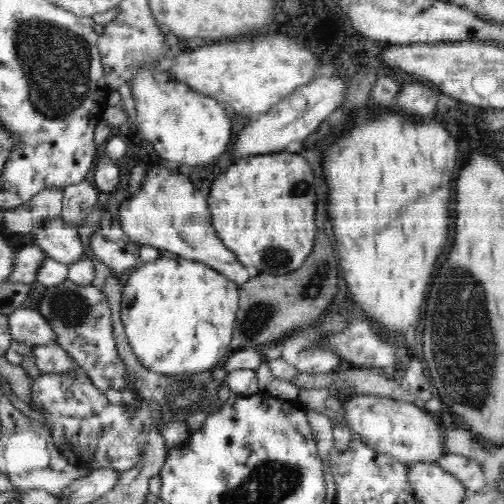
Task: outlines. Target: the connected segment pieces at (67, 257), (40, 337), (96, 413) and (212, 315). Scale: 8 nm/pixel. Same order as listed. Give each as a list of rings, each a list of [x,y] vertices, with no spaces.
[[[61,215],[56,216],[54,220],[51,218],[46,219],[50,219],[50,222],[46,222],[44,228],[36,232],[36,245],[34,246],[41,248],[41,251],[43,251],[49,258],[53,258],[62,264],[70,265],[72,262],[82,260],[85,255],[84,246],[78,230],[73,228],[72,225],[66,226]]]
[[[20,307],[7,317],[11,337],[16,342],[22,342],[30,348],[44,346],[44,344],[56,344],[56,336],[54,336],[48,321],[40,315],[40,311]]]
[[[74,369],[34,378],[32,398],[38,404],[38,410],[44,410],[44,416],[52,426],[51,436],[54,436],[56,449],[71,468],[89,468],[90,472],[112,468],[124,472],[141,460],[142,448],[152,431],[152,416],[146,404],[136,411],[128,411],[124,404],[111,404],[104,391],[96,388],[84,371]]]
[[[148,253],[144,263],[129,272],[120,301],[121,321],[133,353],[148,370],[158,374],[211,371],[226,360],[239,309],[239,290],[240,286],[222,272],[200,261]]]

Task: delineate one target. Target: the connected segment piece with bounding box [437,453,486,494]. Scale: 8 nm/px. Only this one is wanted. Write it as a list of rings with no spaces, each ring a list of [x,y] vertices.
[[[447,453],[437,460],[437,464],[458,479],[467,488],[469,494],[485,490],[486,478],[482,466],[477,461]]]

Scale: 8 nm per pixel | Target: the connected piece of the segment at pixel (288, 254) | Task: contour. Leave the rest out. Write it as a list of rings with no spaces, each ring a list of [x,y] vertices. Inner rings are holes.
[[[290,152],[248,156],[238,159],[236,164],[227,164],[226,172],[218,174],[212,182],[207,197],[212,224],[223,244],[232,250],[245,267],[256,268],[258,275],[280,276],[292,272],[302,264],[314,246],[314,172],[306,158]]]

